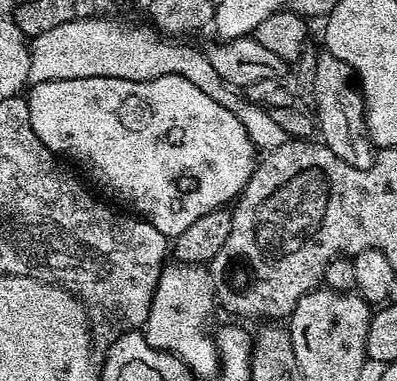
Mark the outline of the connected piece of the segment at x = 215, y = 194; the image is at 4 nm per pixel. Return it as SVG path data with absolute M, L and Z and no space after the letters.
M179 74L156 76L156 80L144 80L143 82L140 80L120 80L108 76L88 76L76 80L48 80L47 82L33 83L29 90L28 101L32 128L36 132L36 136L40 136L44 145L59 156L67 154L68 157L75 158L78 162L87 162L91 172L98 177L98 182L104 189L111 190L120 201L135 206L138 209L135 211L147 222L151 222L161 234L177 236L180 232L184 232L184 228L196 224L196 220L200 220L200 216L213 210L223 209L227 204L233 203L248 184L254 171L256 165L256 157L254 158L254 154L256 154L255 139L250 137L241 120L228 108L224 108L219 102L212 100L212 96L200 92L200 88L196 88L196 84L192 84L192 80Z

